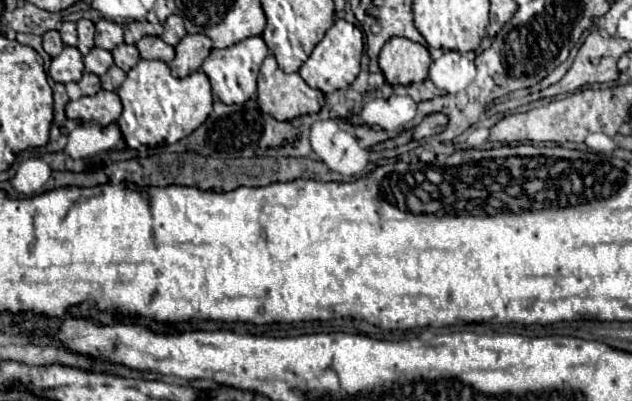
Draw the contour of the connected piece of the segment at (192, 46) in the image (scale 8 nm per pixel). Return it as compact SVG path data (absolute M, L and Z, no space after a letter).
M187 34L177 46L177 56L175 60L169 64L173 76L177 78L185 78L193 72L197 72L203 64L203 60L209 56L211 52L211 40L205 34Z

